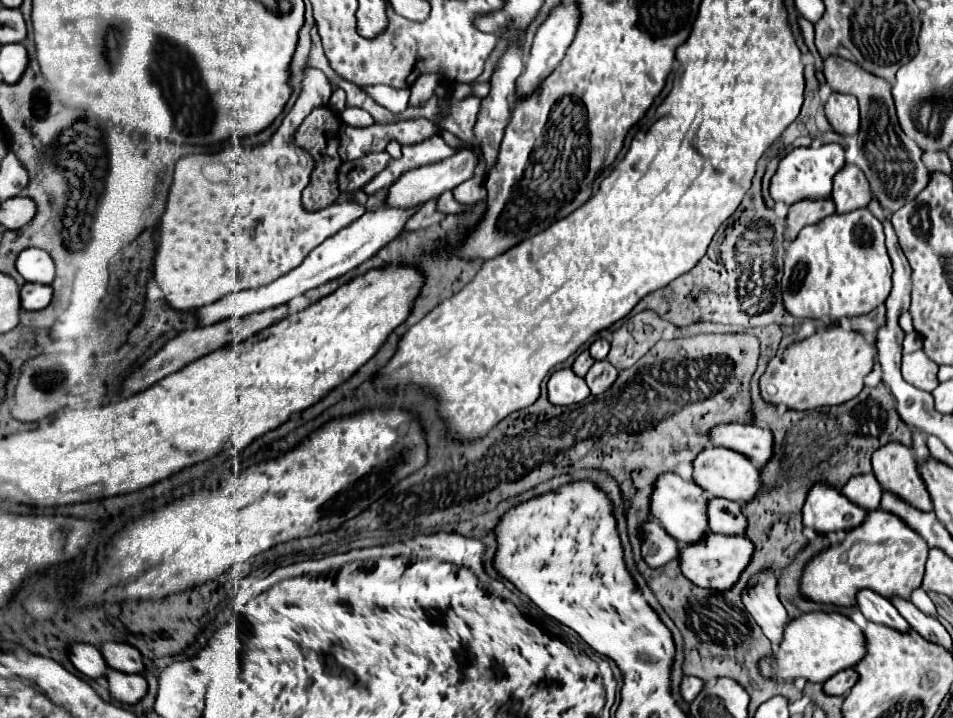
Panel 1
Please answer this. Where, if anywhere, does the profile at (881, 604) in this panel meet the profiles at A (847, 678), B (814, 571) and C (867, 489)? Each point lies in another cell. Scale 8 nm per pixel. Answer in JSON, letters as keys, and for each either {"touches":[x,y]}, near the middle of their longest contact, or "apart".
{"A":"apart","B":{"touches":[872,590]},"C":"apart"}

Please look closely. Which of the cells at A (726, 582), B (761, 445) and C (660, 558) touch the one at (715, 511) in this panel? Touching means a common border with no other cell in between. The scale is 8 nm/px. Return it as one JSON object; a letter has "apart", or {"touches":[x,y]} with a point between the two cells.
{"A":{"touches":[726,534]},"B":"apart","C":"apart"}

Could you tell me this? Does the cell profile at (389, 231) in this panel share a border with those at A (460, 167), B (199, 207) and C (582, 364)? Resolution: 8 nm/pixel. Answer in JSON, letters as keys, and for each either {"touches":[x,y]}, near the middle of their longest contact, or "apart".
{"A":{"touches":[400,208]},"B":{"touches":[287,272]},"C":"apart"}

